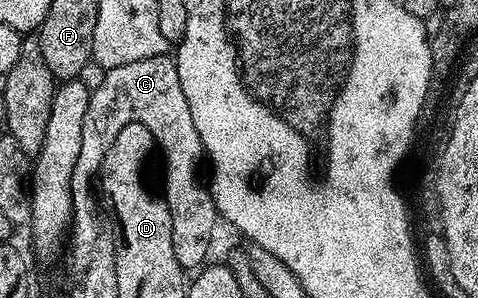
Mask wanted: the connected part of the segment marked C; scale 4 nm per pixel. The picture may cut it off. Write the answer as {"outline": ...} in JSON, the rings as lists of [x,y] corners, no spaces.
{"outline":[[[169,53],[147,57],[106,70],[101,76],[101,84],[94,86],[89,96],[86,124],[110,119],[114,128],[142,123],[151,129],[154,144],[165,154],[163,198],[169,204],[173,222],[175,257],[181,267],[200,268],[210,258],[209,242],[219,224],[219,216],[210,188],[197,180],[197,158],[202,158],[203,148],[199,129],[195,129],[195,120],[191,117],[191,105],[187,105],[183,85],[179,83],[176,58]]]}

